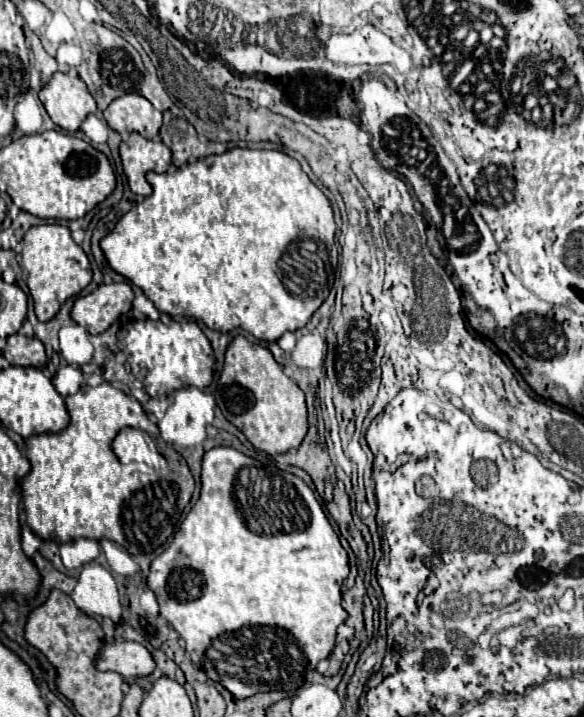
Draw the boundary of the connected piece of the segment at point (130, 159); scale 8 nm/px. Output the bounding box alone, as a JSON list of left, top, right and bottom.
[120,132,170,196]

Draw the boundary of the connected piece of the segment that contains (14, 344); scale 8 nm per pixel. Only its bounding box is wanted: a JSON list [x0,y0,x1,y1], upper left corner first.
[2,334,48,370]

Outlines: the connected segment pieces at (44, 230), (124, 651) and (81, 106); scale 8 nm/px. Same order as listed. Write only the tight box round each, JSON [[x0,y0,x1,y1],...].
[[20,224,92,322],[96,642,154,680],[40,72,96,132]]

